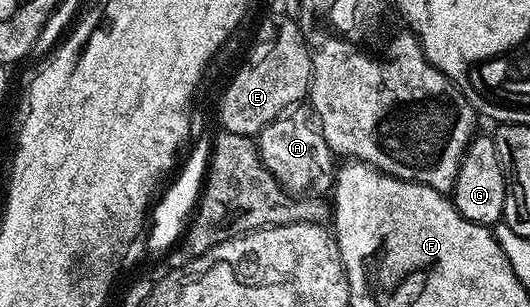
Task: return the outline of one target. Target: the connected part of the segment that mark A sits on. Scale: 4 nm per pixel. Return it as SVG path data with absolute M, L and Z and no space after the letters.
M303 102L277 116L258 133L256 143L262 164L277 178L287 193L326 194L333 189L336 157L324 138L320 118L309 103Z

